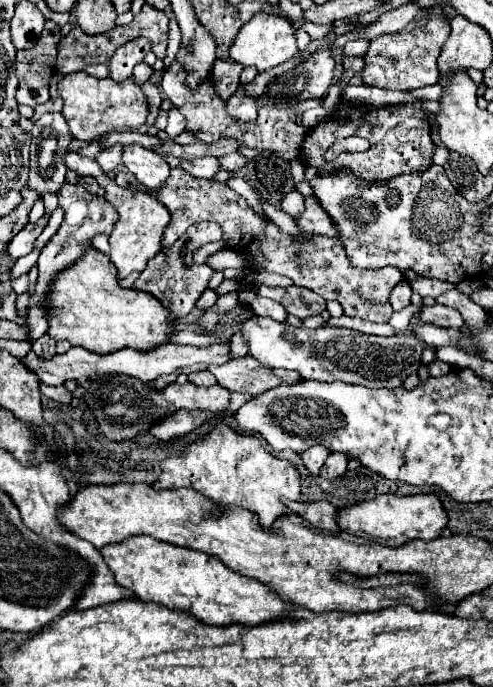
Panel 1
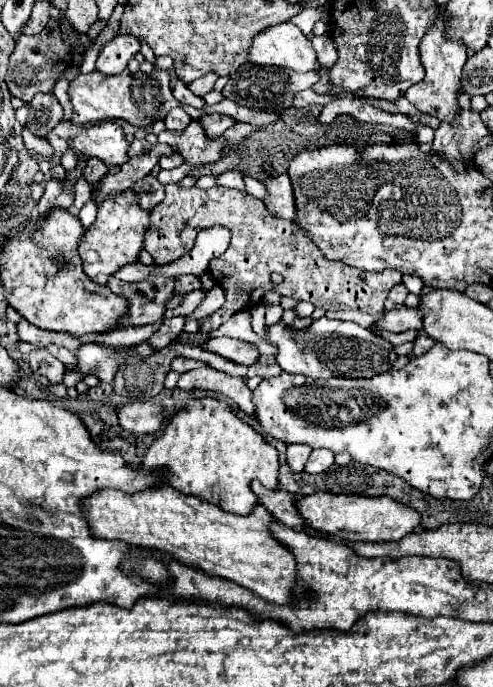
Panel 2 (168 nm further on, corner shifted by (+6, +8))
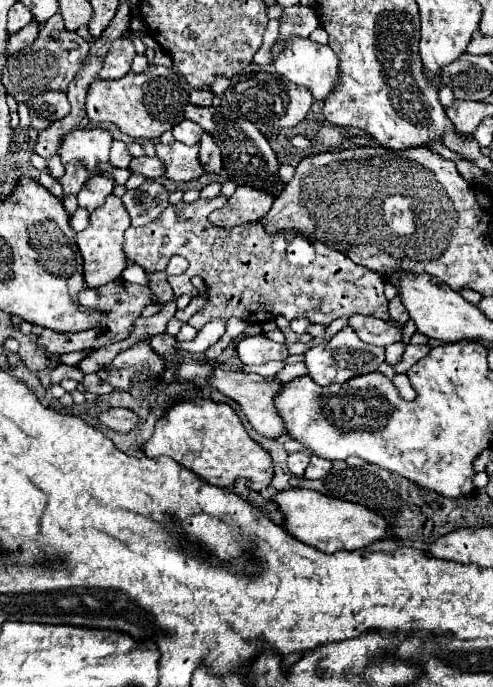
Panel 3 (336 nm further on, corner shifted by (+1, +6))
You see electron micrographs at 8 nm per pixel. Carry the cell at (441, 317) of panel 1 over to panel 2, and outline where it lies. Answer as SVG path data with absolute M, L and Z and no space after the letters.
M399 306L399 308L395 308L395 310L385 312L375 324L369 326L369 330L371 330L373 334L381 334L383 330L387 330L387 332L421 330L421 322L423 322L423 318L419 318L419 310L417 310L417 308Z

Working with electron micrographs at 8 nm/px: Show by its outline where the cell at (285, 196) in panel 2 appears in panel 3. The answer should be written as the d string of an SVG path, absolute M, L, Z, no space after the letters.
M238 186L236 194L228 198L228 204L210 214L210 222L216 226L232 228L244 222L254 222L266 216L274 202L274 196L254 186Z

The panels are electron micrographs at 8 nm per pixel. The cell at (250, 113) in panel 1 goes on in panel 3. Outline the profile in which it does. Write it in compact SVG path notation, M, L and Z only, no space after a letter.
M204 132L202 140L200 140L200 162L206 172L220 172L222 170L220 148L218 148L218 144L214 144L214 140L212 140L212 136L208 136L208 132Z

